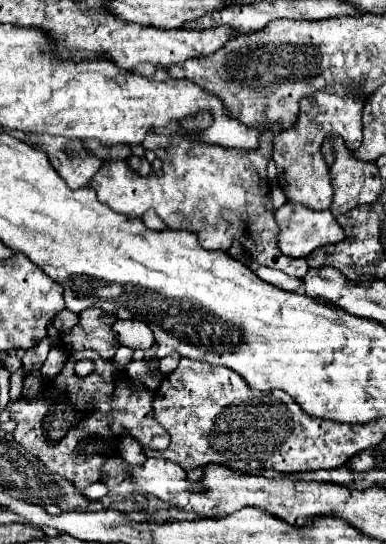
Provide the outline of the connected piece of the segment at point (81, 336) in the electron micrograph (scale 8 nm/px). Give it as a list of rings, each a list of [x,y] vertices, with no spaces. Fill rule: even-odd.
[[[85,309],[79,313],[81,321],[71,333],[63,333],[63,349],[67,353],[79,353],[85,349],[97,351],[103,359],[113,359],[119,344],[115,341],[115,335],[111,331],[113,323],[117,321],[115,317],[103,313],[101,309]]]

